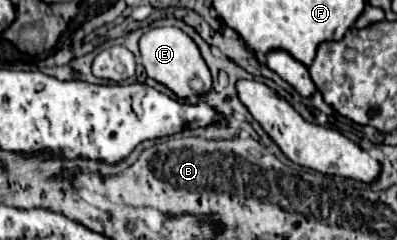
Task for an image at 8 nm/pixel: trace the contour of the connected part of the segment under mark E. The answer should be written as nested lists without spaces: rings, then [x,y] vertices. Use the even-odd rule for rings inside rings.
[[[168,26],[168,28],[148,30],[140,38],[140,54],[142,54],[142,66],[146,68],[146,74],[156,82],[164,84],[166,88],[170,88],[178,98],[186,98],[190,94],[200,94],[210,90],[212,84],[210,70],[194,40],[180,28]]]

